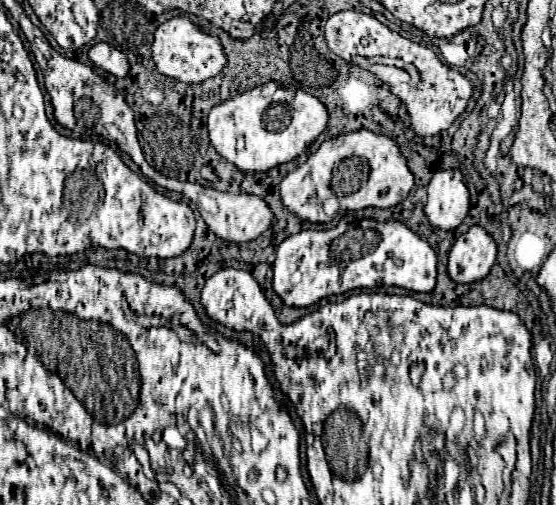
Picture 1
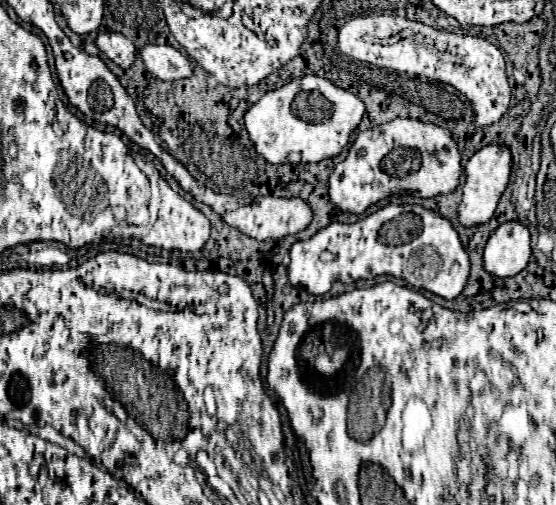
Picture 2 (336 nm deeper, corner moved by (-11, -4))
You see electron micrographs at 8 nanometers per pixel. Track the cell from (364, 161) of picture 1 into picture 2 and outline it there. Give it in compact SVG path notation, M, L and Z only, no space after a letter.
M394 118L356 136L346 160L330 174L328 194L336 208L350 214L362 214L372 204L402 192L418 198L448 194L460 182L460 160L458 144L446 128L414 118Z

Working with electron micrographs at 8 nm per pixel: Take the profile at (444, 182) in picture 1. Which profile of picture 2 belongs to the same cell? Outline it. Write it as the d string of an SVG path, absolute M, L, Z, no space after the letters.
M488 144L482 150L478 150L466 164L466 184L462 194L462 204L458 210L458 218L462 226L476 226L484 224L492 218L500 196L504 194L508 180L510 180L510 168L512 168L512 152L508 146Z

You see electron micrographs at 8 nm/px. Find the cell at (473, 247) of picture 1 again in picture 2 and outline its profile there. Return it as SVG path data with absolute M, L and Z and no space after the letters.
M512 220L496 228L484 248L484 268L498 276L516 276L530 262L530 232L524 224Z

